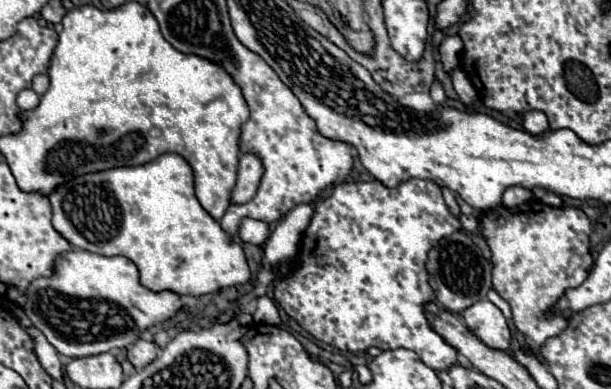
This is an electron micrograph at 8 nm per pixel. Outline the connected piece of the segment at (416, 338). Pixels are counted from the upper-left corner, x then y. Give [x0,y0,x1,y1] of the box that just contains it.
[275,179,461,371]

